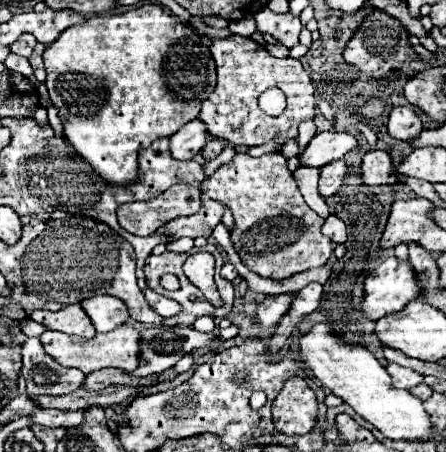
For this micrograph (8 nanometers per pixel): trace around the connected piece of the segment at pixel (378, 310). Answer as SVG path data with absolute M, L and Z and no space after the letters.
M390 256L364 280L362 310L368 318L378 320L390 312L402 310L402 306L416 300L420 294L418 274L414 274L410 260Z

